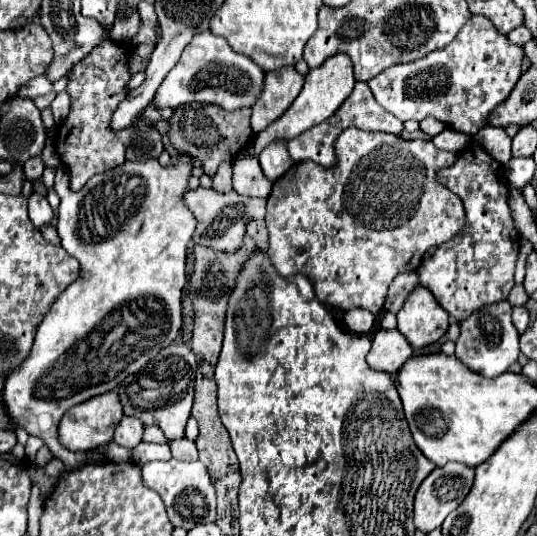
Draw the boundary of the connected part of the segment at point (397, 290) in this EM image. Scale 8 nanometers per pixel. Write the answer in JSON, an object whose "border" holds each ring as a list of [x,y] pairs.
{"border":[[[415,271],[411,273],[401,273],[397,275],[391,285],[389,285],[389,291],[387,291],[387,297],[385,297],[385,311],[389,313],[397,313],[405,301],[405,297],[413,291],[413,287],[419,283],[419,277]]]}

